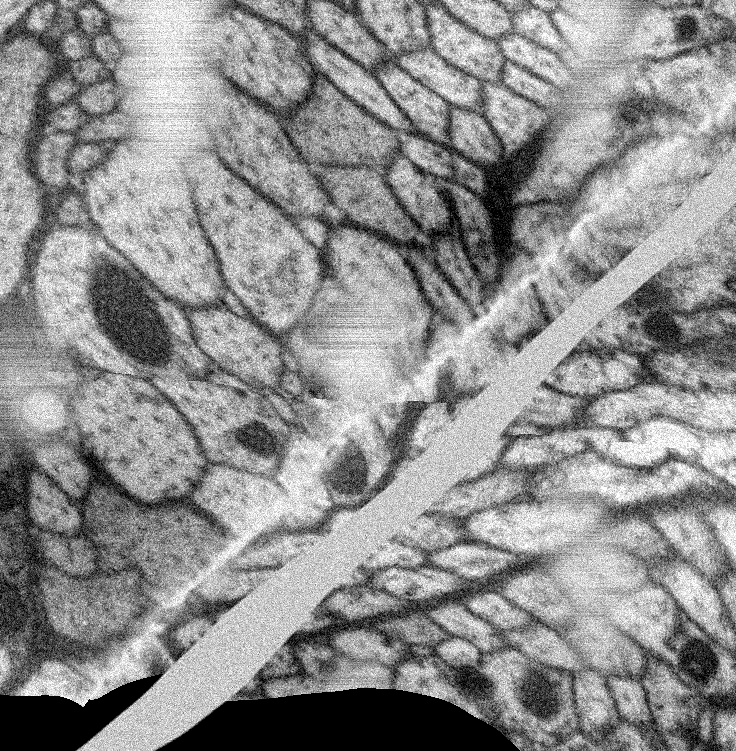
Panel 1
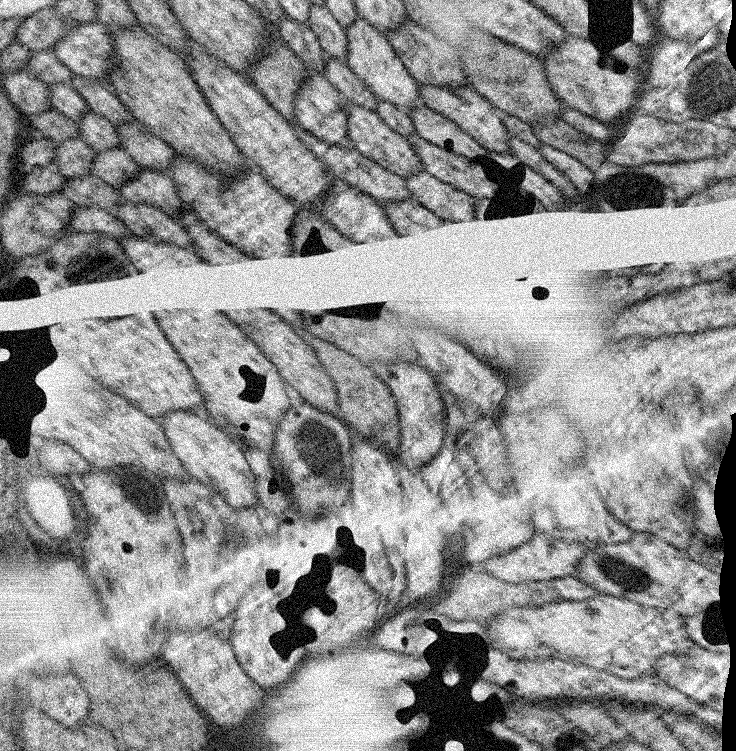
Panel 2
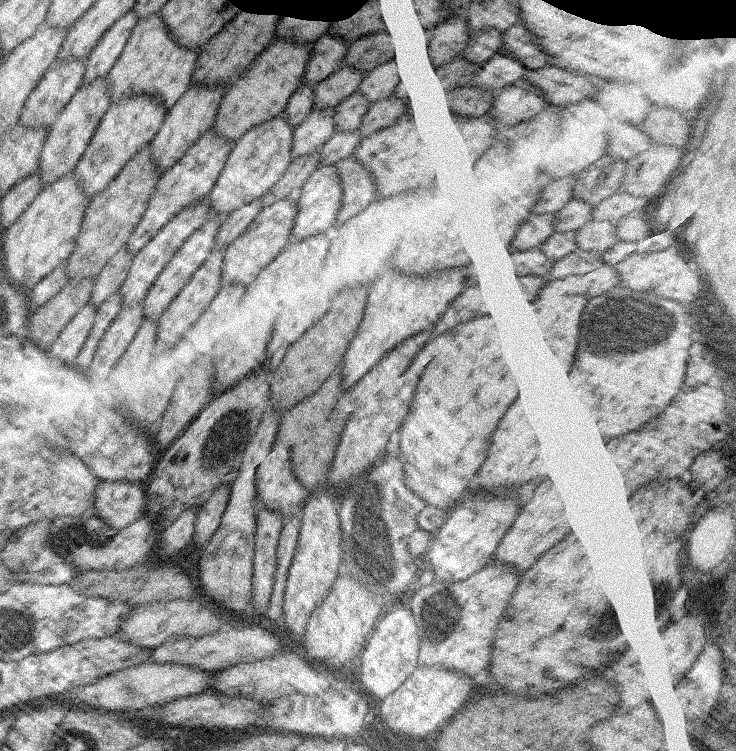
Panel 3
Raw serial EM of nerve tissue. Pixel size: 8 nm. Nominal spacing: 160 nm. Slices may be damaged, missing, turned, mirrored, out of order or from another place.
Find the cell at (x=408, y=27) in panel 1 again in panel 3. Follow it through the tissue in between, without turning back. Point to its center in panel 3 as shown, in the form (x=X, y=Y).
(x=268, y=236)

